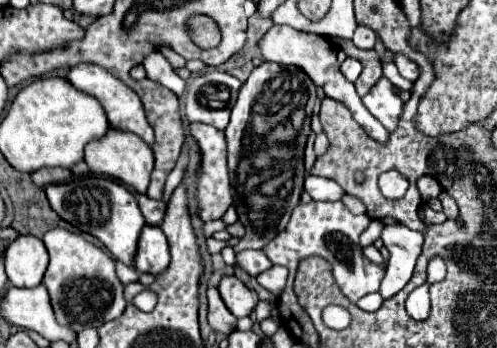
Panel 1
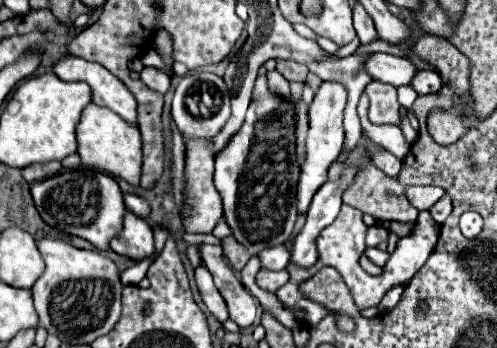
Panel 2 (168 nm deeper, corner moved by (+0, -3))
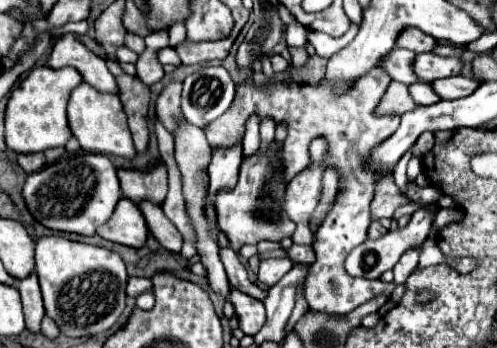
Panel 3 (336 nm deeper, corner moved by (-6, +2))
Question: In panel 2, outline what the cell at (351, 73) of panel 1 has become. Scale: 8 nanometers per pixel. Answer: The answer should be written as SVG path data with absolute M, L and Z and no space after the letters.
M375 54L365 64L365 70L373 76L373 80L387 82L393 86L407 86L411 84L413 76L419 68L409 58L397 58L389 54Z

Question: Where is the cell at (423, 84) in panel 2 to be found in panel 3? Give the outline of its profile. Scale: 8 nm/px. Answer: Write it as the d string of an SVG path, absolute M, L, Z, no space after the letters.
M451 75L451 77L443 77L443 79L435 79L431 83L433 91L441 97L441 99L459 99L459 97L467 97L475 91L479 83L475 79L465 79L461 75Z

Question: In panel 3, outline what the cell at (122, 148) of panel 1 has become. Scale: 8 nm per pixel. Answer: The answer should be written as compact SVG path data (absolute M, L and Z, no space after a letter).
M81 83L79 89L75 89L71 93L71 99L67 105L67 117L69 117L69 127L71 127L73 135L77 137L77 141L81 143L83 151L101 153L101 155L117 155L117 157L125 157L131 161L135 159L137 151L135 151L133 139L131 139L127 115L125 115L125 109L123 109L119 97L99 93L91 85Z

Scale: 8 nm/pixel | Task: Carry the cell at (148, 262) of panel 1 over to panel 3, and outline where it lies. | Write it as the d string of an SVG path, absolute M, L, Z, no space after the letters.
M121 197L115 209L115 215L109 219L109 223L99 227L97 235L101 235L107 241L137 249L145 245L149 227L141 209L135 203L131 203L127 197Z

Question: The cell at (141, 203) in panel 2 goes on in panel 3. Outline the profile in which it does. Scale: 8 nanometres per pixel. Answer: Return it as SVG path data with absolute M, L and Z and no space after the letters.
M159 165L151 171L129 171L119 169L121 191L133 203L151 201L153 205L161 205L167 195L167 169Z

